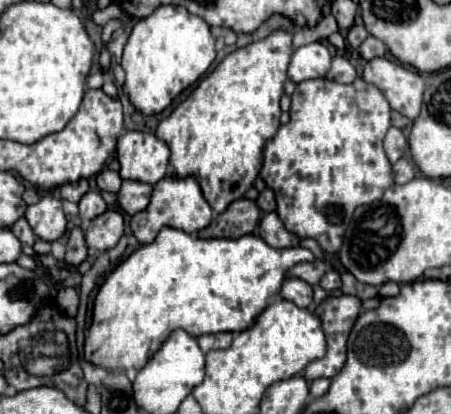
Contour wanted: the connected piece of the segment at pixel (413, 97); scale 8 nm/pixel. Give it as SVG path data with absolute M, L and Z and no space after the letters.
M373 58L363 70L363 80L377 86L393 110L411 120L419 116L425 82L417 72L387 58Z

